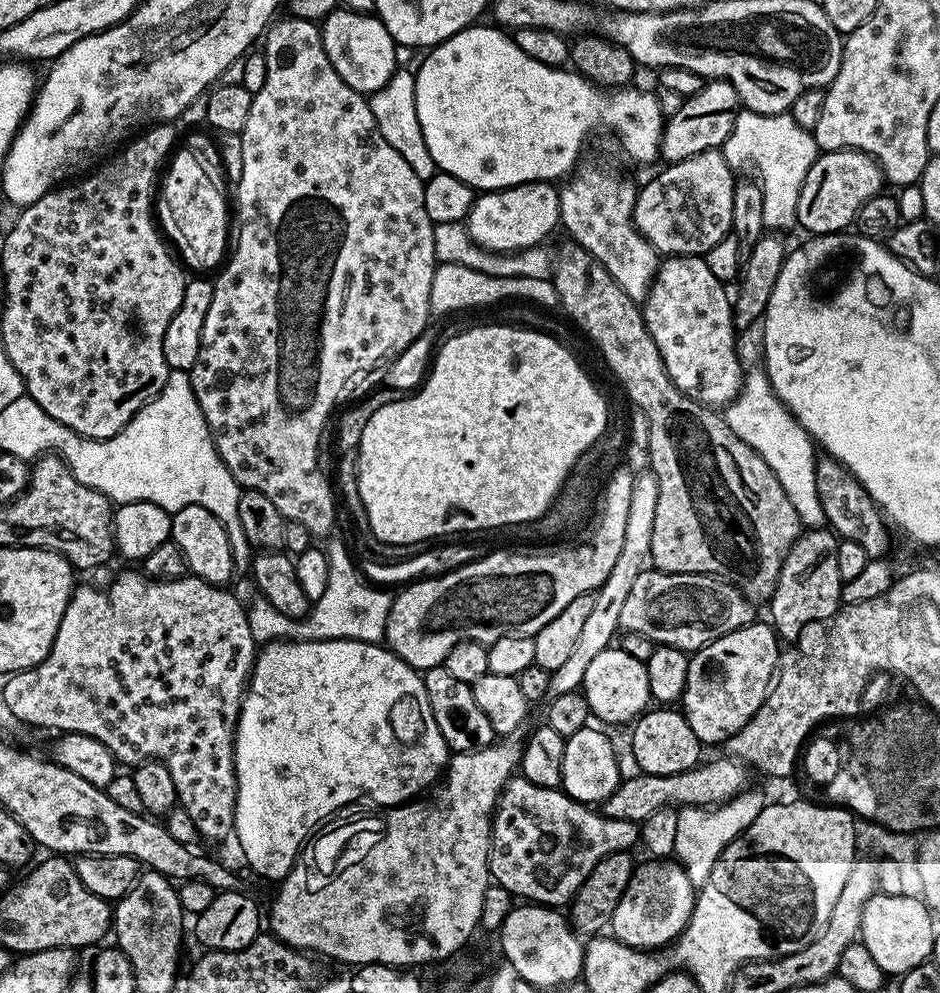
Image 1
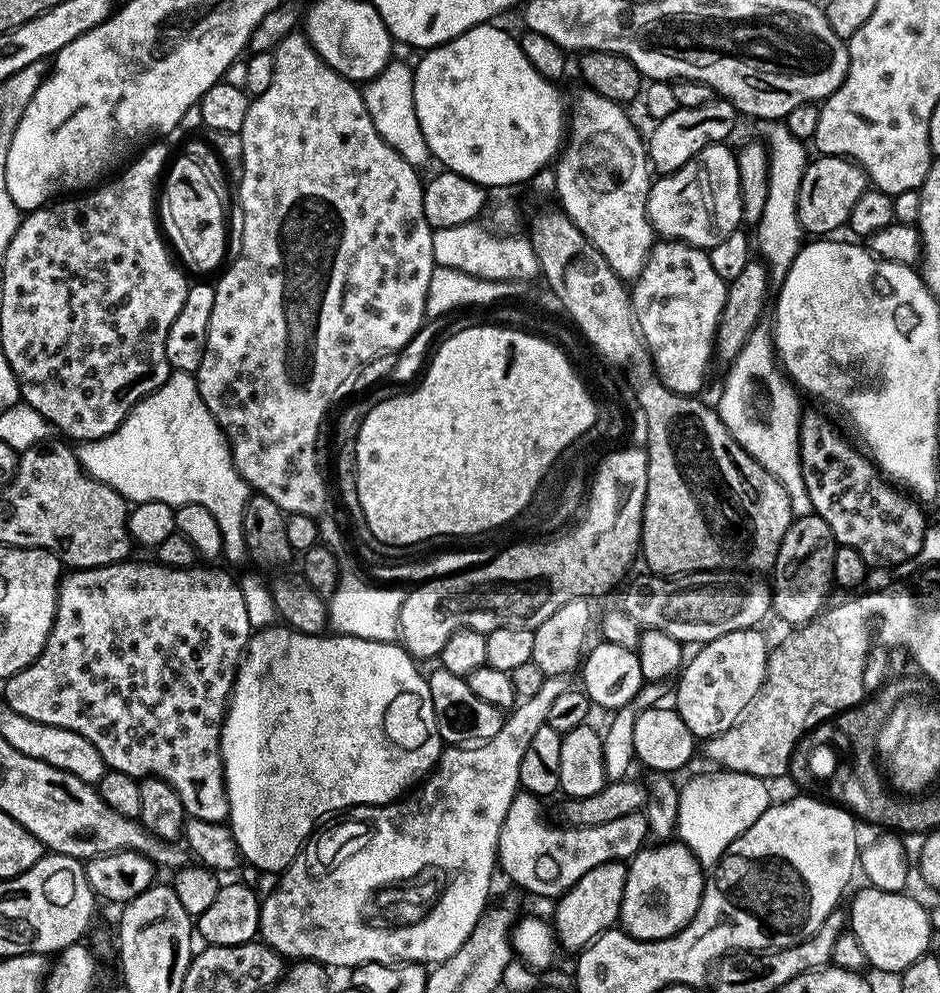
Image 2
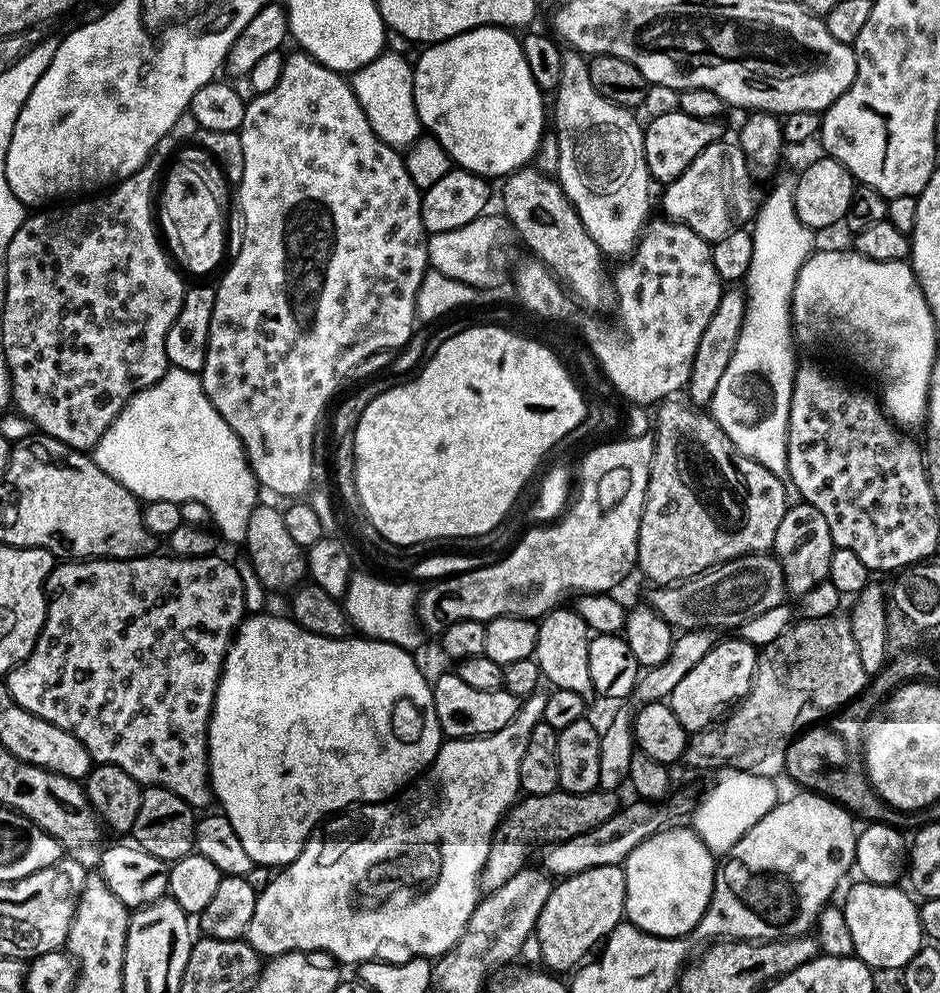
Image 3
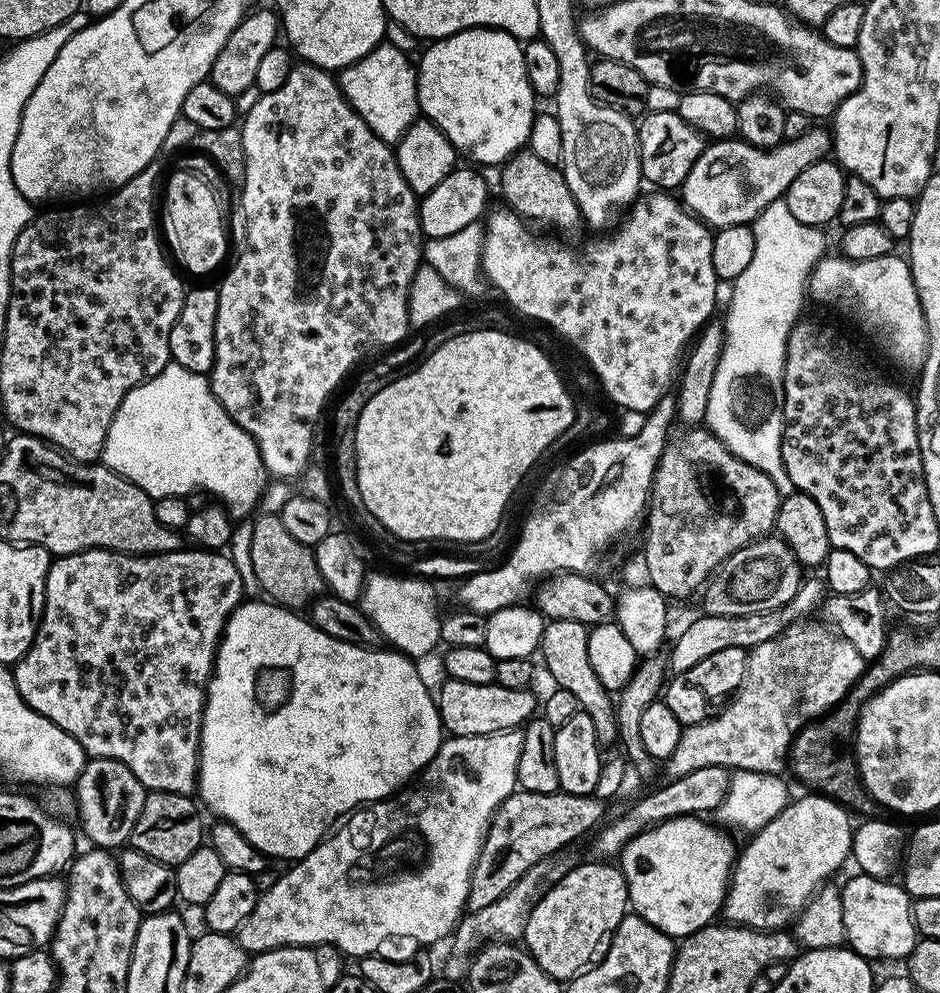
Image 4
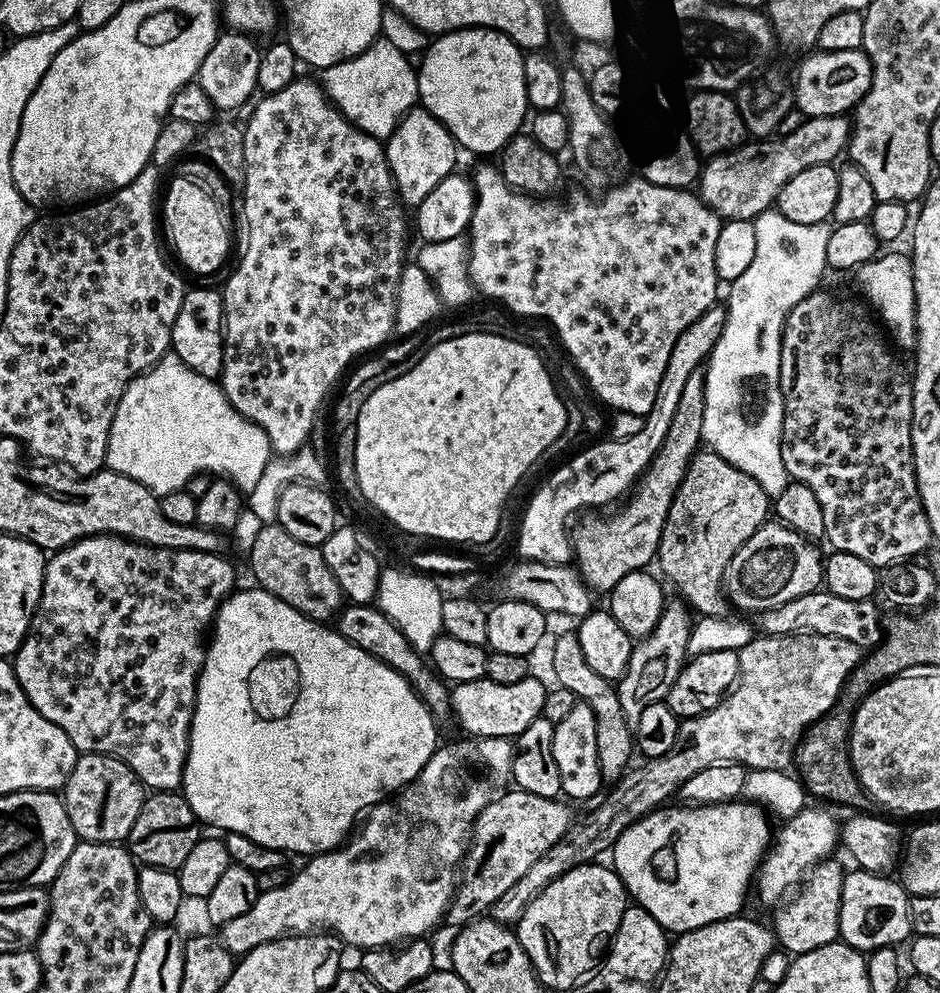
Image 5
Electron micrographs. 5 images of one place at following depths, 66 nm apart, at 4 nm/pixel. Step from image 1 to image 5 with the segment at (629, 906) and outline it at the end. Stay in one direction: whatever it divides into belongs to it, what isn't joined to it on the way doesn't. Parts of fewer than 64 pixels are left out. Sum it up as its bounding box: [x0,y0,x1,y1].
[610,803,774,934]

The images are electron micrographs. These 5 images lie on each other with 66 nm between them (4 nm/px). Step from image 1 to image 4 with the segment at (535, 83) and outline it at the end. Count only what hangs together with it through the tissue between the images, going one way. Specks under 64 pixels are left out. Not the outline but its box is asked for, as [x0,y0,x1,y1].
[416,28,538,166]

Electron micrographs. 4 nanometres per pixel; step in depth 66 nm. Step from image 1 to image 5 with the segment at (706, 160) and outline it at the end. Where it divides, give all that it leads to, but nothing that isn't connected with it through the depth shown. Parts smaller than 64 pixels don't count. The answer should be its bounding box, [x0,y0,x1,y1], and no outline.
[698,115,852,220]

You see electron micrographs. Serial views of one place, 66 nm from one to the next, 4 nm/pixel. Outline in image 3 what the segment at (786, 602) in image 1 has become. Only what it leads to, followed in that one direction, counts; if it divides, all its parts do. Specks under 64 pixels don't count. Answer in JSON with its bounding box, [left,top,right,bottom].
[771,503,834,598]

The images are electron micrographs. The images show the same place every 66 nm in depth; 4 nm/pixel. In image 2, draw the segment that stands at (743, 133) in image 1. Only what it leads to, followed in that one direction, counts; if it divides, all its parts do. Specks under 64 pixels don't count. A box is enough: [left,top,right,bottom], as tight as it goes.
[754,122,810,277]

